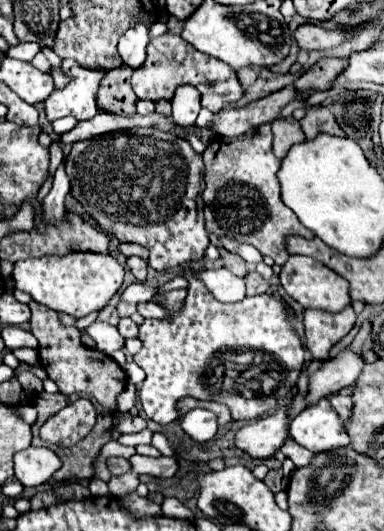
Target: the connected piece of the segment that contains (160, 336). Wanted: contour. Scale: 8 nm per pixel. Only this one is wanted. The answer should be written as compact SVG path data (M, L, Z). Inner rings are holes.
M185 270L185 278L189 280L185 308L171 314L171 320L143 320L143 324L139 324L139 340L143 342L143 348L133 356L133 360L147 374L139 390L139 400L147 418L159 424L171 424L179 418L177 402L181 398L221 402L231 410L231 416L237 422L249 422L269 414L275 406L283 404L285 396L293 394L299 370L305 364L301 338L287 322L291 308L279 296L271 294L247 296L237 304L223 304L193 276L193 270Z

